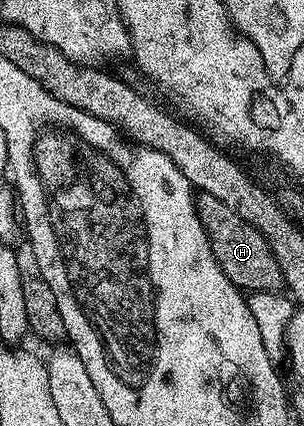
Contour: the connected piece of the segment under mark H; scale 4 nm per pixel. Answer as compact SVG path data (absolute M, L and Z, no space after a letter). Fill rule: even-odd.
M198 192L195 200L199 223L203 223L203 231L211 243L211 251L223 275L227 275L233 285L249 293L271 293L280 290L283 285L281 268L264 235L251 227L251 223L243 220L231 207L227 207L223 199Z

